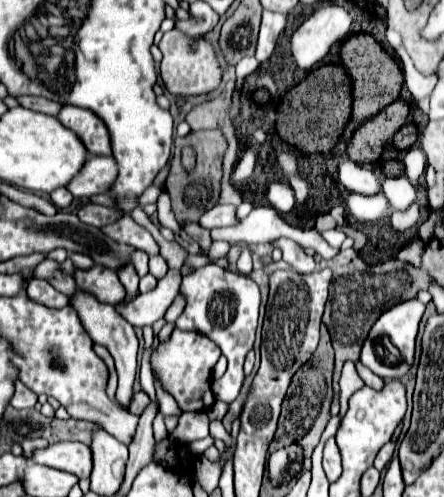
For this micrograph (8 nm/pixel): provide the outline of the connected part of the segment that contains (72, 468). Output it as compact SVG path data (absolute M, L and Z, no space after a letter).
M57 442L41 450L33 450L31 462L57 468L77 478L89 478L91 474L91 449L81 442Z

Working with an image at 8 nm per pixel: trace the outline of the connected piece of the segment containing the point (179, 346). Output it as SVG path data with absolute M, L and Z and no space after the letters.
M173 328L165 342L159 342L151 352L151 372L159 378L165 392L169 392L183 412L209 410L215 402L211 392L211 370L219 360L219 346L199 332L183 332Z

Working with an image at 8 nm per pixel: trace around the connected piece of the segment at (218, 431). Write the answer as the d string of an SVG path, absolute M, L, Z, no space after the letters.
M213 420L209 428L211 428L211 436L217 436L217 438L221 438L221 440L225 442L225 446L229 446L229 448L233 448L233 446L235 446L235 440L231 440L229 432L223 428L223 424L221 424L219 420Z

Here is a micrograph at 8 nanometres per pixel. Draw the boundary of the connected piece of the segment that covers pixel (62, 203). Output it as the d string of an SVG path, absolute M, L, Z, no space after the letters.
M55 188L55 192L51 192L51 201L57 208L64 209L72 203L73 196L65 188Z

